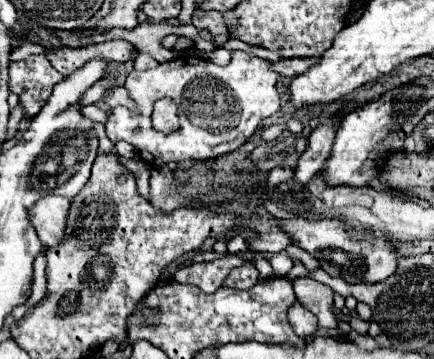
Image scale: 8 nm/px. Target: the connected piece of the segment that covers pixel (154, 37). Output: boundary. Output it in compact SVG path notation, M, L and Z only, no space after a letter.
M140 22L136 28L126 30L126 28L112 28L106 34L93 34L85 36L81 39L79 37L64 37L60 38L62 43L71 48L78 48L88 44L102 43L110 40L128 40L136 50L152 54L154 60L158 62L168 62L172 60L172 52L168 48L164 48L160 44L160 40L164 36L176 34L177 36L184 36L192 39L195 42L198 56L204 57L216 47L212 42L205 41L199 35L196 28L190 25L172 26L169 24L152 24L152 22Z

